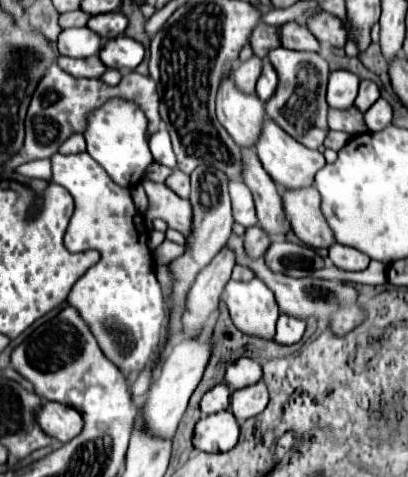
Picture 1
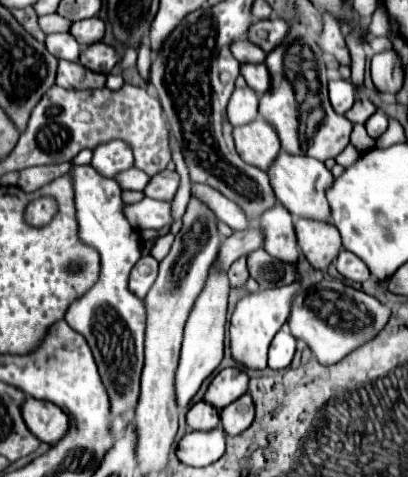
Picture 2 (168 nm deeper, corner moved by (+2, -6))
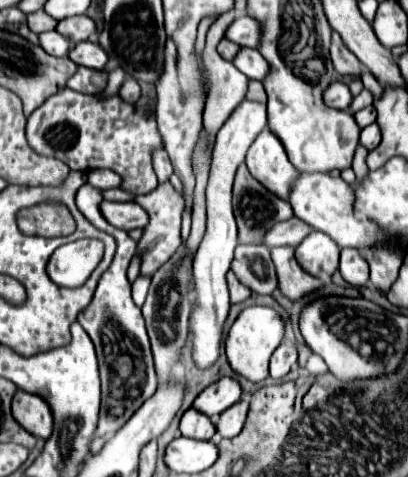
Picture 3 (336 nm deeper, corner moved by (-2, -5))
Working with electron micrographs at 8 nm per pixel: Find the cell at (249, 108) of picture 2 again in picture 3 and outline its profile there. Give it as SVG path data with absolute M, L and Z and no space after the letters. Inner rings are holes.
M242 100L216 136L214 158L212 158L212 168L210 168L210 178L208 178L208 188L206 188L208 226L206 226L204 240L200 242L200 248L194 258L196 300L194 300L190 324L192 324L192 360L198 370L208 370L220 358L222 330L224 330L224 322L230 310L230 292L228 292L226 272L230 270L234 250L238 246L238 228L236 228L236 220L232 214L232 182L234 182L236 168L244 162L250 142L254 142L256 136L264 128L266 128L266 104Z

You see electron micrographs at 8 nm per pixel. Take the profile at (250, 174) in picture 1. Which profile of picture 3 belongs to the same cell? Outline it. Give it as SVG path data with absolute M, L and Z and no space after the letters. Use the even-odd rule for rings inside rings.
M278 246L272 248L272 260L276 264L276 272L278 272L278 288L290 298L290 300L298 300L304 294L316 290L322 286L322 280L310 276L308 272L304 272L304 268L298 264L296 254L294 254L294 246Z

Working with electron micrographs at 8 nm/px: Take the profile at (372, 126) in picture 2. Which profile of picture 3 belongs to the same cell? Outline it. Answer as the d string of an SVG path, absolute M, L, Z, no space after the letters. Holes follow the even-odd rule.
M374 122L372 126L366 126L362 128L362 134L360 134L360 144L364 144L368 150L374 150L378 144L380 144L380 126Z

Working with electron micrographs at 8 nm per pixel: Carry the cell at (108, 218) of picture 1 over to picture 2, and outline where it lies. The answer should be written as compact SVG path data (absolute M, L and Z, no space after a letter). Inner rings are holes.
M72 165L70 175L76 185L74 201L80 225L80 239L98 249L102 257L102 271L98 283L84 297L80 297L74 307L68 309L66 323L70 323L88 341L110 397L112 415L134 413L140 395L140 373L144 367L146 315L142 299L128 291L128 275L134 263L140 259L140 235L122 215L122 189L114 183L114 179L92 171L90 165Z

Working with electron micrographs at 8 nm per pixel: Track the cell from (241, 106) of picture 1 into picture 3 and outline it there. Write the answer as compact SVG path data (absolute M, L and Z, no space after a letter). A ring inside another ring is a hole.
M264 128L252 142L246 154L246 166L256 180L276 196L280 194L280 198L288 198L292 182L298 176L298 170L290 164L282 142L270 132L270 128Z

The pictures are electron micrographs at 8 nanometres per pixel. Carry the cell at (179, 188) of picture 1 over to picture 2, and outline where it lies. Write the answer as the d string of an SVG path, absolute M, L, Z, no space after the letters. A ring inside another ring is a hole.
M160 171L152 177L152 181L146 185L144 195L152 197L152 199L160 199L160 201L172 201L174 193L178 189L180 177L176 171Z

